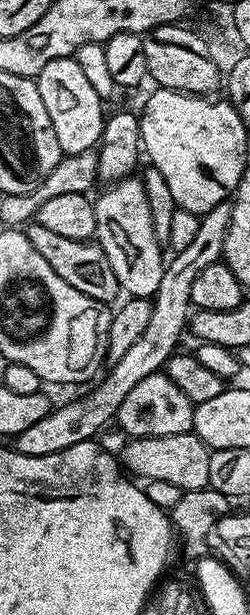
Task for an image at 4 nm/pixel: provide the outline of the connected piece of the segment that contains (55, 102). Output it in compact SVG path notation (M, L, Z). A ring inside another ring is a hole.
M75 58L50 61L50 65L42 69L42 73L36 76L34 82L38 93L42 93L46 113L50 113L50 125L54 125L54 137L58 137L61 152L73 155L93 150L99 144L104 128L105 104L100 95L94 93L90 81L86 81L86 73L78 69Z

